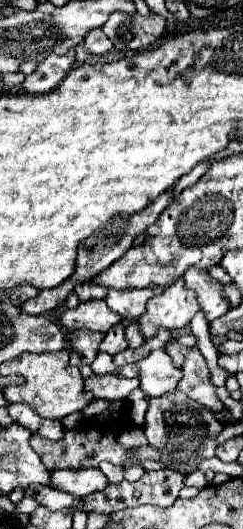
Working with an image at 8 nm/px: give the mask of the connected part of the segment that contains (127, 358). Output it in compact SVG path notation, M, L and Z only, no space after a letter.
M147 342L147 344L143 344L143 346L141 346L141 348L137 348L137 350L123 350L123 352L119 352L119 354L113 358L113 362L115 362L115 366L133 364L133 362L141 360L143 356L147 356L149 352L151 352L151 344Z

